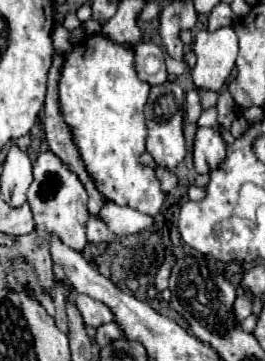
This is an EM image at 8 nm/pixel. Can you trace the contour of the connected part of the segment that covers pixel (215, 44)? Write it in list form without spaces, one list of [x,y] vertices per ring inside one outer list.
[[[232,27],[200,31],[194,41],[194,53],[198,57],[198,63],[192,69],[194,85],[208,91],[220,91],[234,69],[238,37]]]

